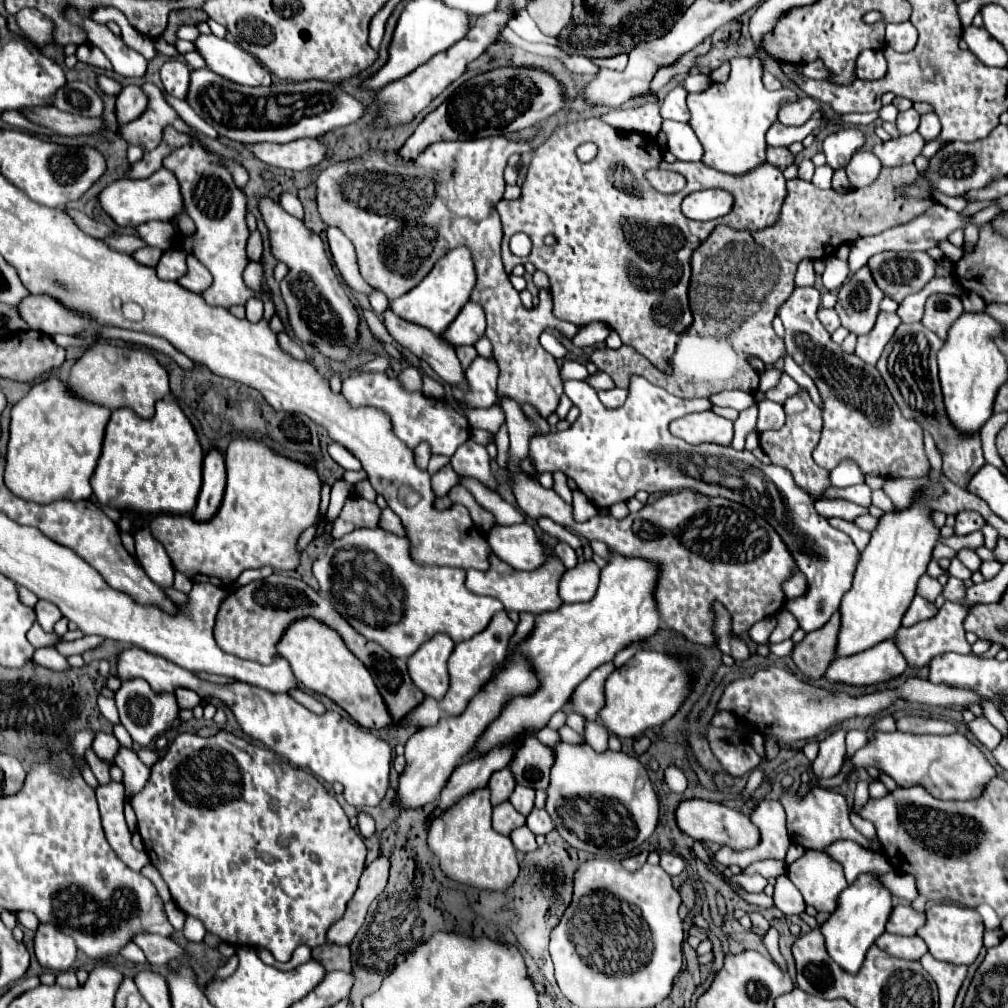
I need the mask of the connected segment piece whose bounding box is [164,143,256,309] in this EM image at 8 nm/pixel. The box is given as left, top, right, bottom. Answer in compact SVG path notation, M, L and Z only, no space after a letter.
M184 145L178 153L166 157L164 167L176 175L180 181L180 193L184 199L184 213L194 221L196 231L190 235L176 237L174 249L186 255L194 255L210 273L212 285L202 293L204 301L210 305L220 305L230 309L232 305L244 305L250 297L256 297L250 289L246 289L242 281L244 267L248 265L246 241L246 197L234 185L230 173L222 169L210 151L204 145Z

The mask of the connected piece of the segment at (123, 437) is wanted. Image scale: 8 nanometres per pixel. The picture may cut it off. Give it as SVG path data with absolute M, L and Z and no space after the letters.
M158 401L152 419L138 419L126 407L112 411L102 455L92 477L100 505L136 513L192 513L202 483L202 447L196 431L176 401Z

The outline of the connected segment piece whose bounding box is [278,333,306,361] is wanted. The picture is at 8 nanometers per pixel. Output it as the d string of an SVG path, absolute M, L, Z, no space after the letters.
M278 333L278 345L280 345L280 349L282 349L284 353L292 355L294 359L300 359L300 361L304 361L304 359L306 359L304 349L302 349L294 339L290 339L286 333Z

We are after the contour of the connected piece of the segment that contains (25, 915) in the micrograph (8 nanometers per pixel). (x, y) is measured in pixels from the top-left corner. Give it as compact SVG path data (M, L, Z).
M21 911L17 913L18 922L27 929L32 931L36 931L40 922L38 918L32 913L28 911Z

